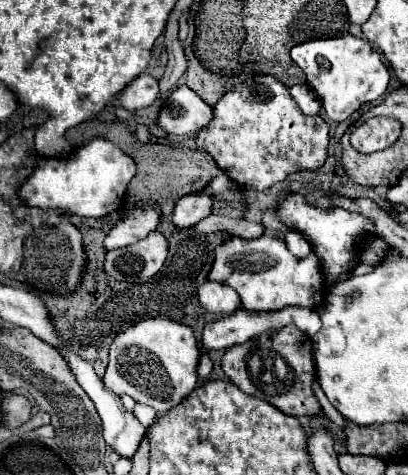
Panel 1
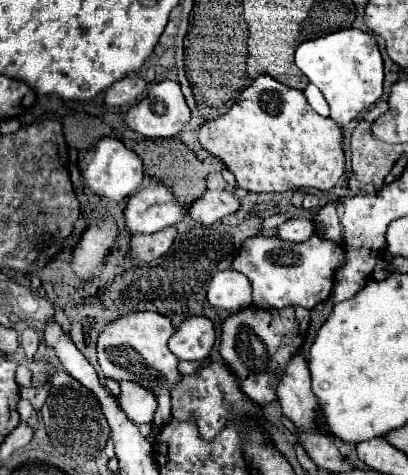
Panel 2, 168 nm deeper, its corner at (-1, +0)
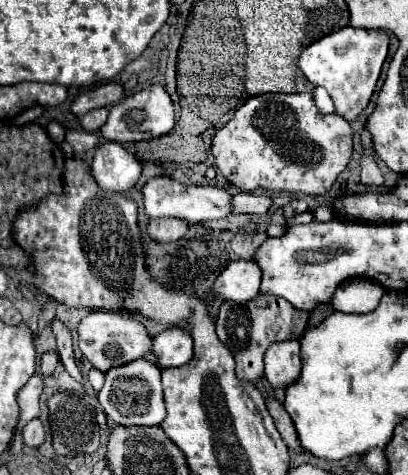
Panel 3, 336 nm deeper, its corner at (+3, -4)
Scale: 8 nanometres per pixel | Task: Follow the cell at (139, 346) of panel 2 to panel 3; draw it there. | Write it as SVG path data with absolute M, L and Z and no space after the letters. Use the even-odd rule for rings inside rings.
M92 312L80 320L78 334L84 358L88 358L90 364L100 372L114 366L124 366L126 362L134 362L134 358L144 358L152 352L152 336L148 334L146 326L122 312Z

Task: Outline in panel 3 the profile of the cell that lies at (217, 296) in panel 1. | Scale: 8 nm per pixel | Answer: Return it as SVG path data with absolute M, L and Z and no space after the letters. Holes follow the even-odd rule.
M252 260L232 262L216 278L212 292L222 300L248 302L258 296L260 286L260 268Z

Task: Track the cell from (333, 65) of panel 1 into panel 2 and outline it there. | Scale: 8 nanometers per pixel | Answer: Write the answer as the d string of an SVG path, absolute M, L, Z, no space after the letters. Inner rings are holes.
M344 28L308 42L296 48L296 66L306 78L316 84L330 104L330 118L340 126L348 126L360 112L368 110L380 96L384 84L382 54L374 34L356 28Z

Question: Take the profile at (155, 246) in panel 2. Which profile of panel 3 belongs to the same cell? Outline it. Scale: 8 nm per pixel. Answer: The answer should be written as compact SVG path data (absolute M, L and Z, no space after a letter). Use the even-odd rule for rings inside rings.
M162 218L162 220L152 220L146 230L154 242L166 244L166 242L176 242L178 238L182 238L188 230L188 224L174 218Z

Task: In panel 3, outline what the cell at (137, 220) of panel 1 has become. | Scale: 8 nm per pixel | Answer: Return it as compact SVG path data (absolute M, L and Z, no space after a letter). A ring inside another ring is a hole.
M166 176L152 178L142 188L142 200L144 200L144 212L150 220L158 218L182 218L188 224L202 224L206 220L214 218L226 218L230 214L230 194L224 188L216 186L182 186L176 180L170 180Z

